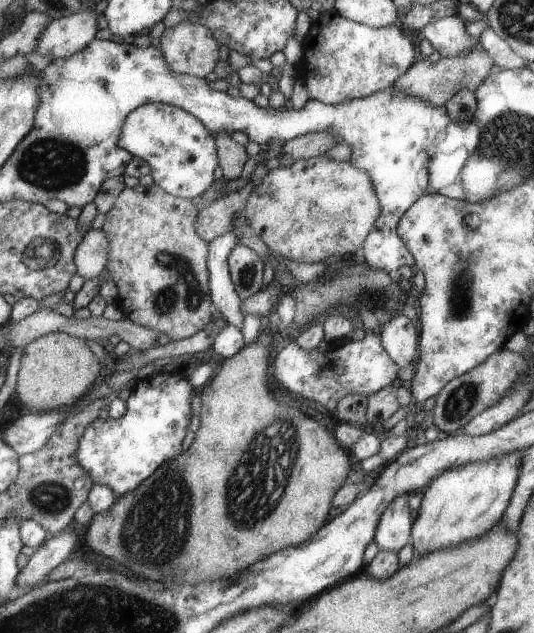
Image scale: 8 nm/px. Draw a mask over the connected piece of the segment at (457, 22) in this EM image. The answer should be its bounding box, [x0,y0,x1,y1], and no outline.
[421,14,479,57]

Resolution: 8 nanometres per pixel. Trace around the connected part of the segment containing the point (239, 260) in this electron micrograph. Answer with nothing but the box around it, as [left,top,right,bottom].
[229,242,264,300]

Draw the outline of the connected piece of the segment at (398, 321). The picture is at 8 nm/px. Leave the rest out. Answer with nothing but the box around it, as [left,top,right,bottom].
[380,315,419,368]

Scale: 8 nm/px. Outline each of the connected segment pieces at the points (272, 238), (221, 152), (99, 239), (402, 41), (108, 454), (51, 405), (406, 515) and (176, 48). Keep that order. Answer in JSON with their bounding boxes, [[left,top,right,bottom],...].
[[242,154,381,264],[214,133,249,180],[76,228,109,279],[298,9,416,106],[76,371,195,496],[17,332,100,412],[374,495,412,552],[159,22,218,78]]

